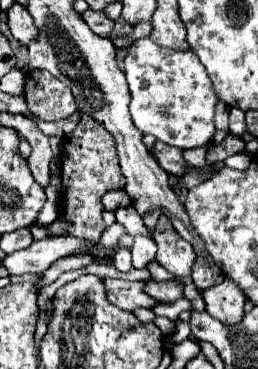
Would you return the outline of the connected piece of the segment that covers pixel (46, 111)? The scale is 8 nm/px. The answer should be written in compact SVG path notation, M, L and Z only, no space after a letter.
M46 70L28 72L24 94L30 112L42 120L64 120L76 112L70 88Z

